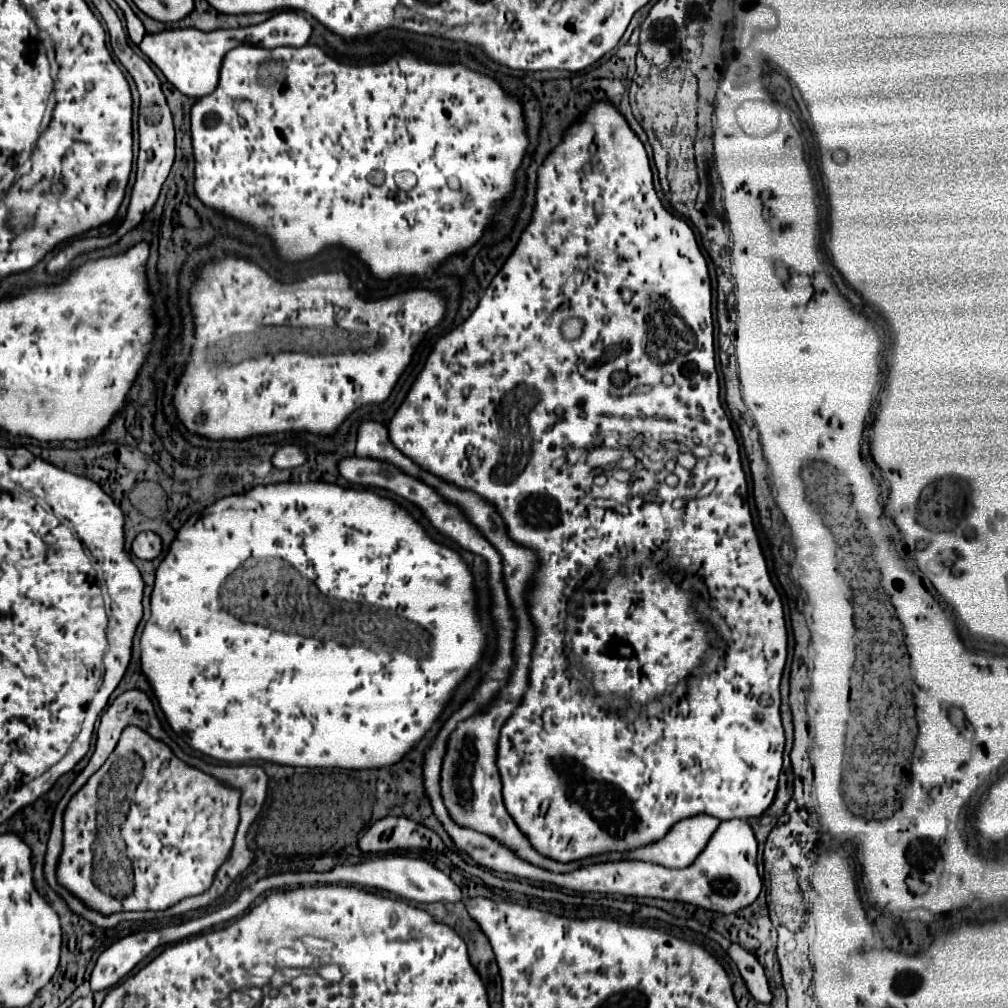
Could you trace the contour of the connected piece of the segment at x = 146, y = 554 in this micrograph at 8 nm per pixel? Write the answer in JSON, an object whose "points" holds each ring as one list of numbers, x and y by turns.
{"points":[[152,531,138,533,136,539,134,539,134,543,132,543,132,553,138,559,154,559,154,557,160,555,160,551,162,551,162,541]]}

